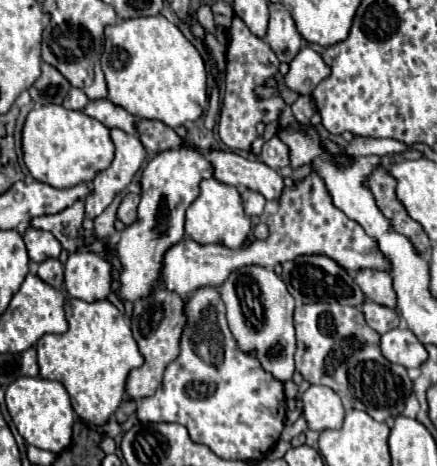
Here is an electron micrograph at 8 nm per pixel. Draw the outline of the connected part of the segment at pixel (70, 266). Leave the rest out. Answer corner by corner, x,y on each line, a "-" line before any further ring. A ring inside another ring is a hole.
72,253
64,265
64,287
70,297
82,299
86,303
104,301
112,291
112,265
96,253

